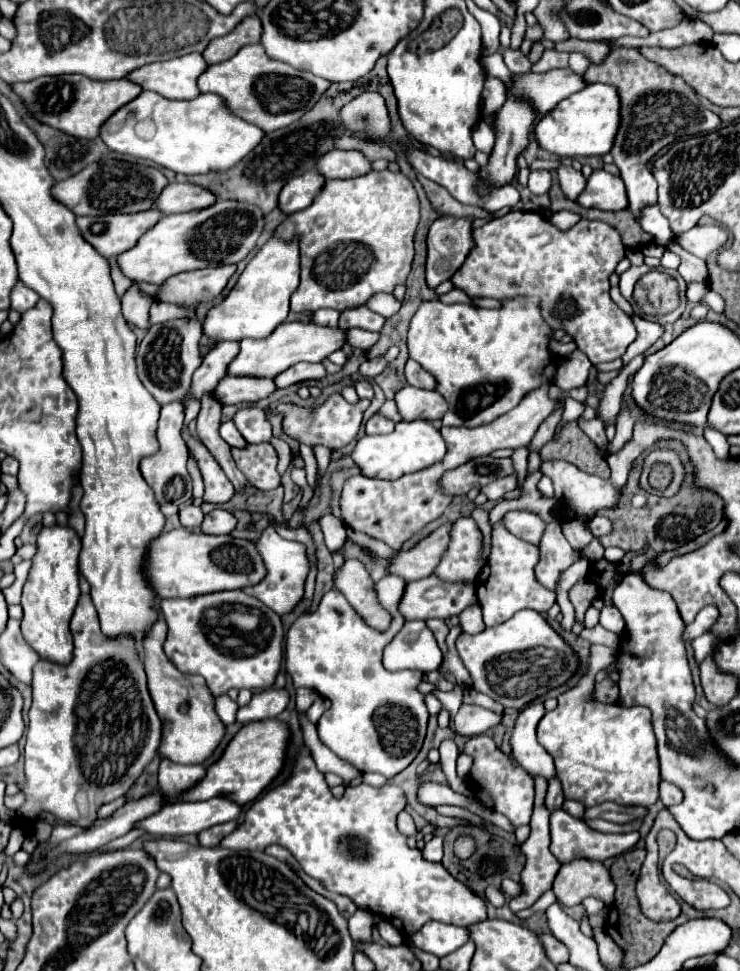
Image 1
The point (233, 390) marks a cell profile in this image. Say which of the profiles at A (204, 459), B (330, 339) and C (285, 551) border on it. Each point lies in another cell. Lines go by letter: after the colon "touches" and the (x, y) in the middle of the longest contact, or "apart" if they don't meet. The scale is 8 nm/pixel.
A: apart
B: touches (250, 377)
C: apart

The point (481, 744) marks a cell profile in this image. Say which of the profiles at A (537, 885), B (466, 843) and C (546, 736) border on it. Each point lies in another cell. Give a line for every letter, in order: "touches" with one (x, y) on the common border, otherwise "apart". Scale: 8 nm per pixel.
A: touches (534, 800)
B: apart
C: apart

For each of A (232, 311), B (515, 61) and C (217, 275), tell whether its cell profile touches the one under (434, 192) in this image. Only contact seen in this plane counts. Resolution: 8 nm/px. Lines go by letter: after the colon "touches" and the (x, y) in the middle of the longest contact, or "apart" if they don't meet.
A: apart
B: apart
C: apart

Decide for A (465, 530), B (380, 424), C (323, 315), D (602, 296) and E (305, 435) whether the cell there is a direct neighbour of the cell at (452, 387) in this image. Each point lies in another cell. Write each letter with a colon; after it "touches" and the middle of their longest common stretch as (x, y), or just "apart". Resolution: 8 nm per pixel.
A: apart
B: apart
C: apart
D: touches (540, 306)
E: apart

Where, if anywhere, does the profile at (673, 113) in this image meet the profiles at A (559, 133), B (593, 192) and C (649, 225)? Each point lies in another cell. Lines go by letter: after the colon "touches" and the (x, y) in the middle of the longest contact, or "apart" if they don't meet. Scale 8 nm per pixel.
A: touches (618, 107)
B: touches (625, 189)
C: touches (644, 207)

